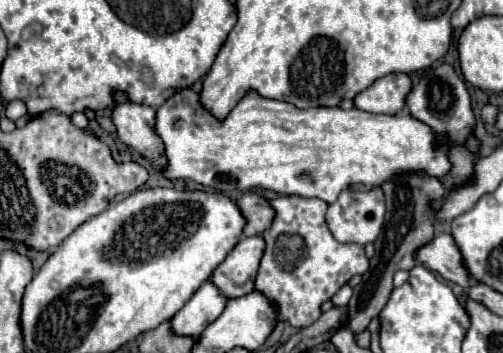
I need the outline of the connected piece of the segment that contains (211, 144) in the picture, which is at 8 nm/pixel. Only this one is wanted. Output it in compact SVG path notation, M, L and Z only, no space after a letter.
M191 87L187 89L181 89L177 91L173 97L169 97L155 113L155 133L161 137L163 141L163 147L165 147L165 159L167 159L167 165L159 169L159 173L167 179L191 179L199 185L205 185L205 187L213 187L221 193L231 193L231 191L251 191L251 189L271 189L271 191L277 191L277 193L283 193L283 195L299 195L299 197L319 197L327 203L333 203L337 199L337 195L343 191L343 189L371 189L371 187L381 187L385 181L389 181L391 175L395 173L409 173L409 171L427 171L429 175L433 177L441 177L445 175L449 169L451 169L451 163L449 163L449 157L447 157L447 151L445 147L439 147L435 149L433 143L435 143L435 135L433 131L413 119L411 115L373 115L373 113L367 113L367 111L359 111L359 109L341 109L341 107L311 107L311 109L297 109L295 105L287 103L287 101L277 101L277 99L267 99L267 97L261 97L257 91L249 91L245 93L245 97L231 109L231 113L219 123L217 117L213 117L201 103L199 103L199 93L193 91Z

